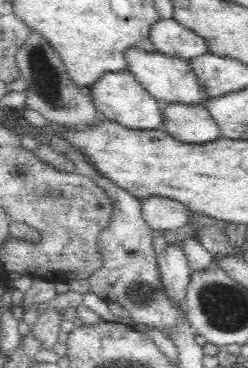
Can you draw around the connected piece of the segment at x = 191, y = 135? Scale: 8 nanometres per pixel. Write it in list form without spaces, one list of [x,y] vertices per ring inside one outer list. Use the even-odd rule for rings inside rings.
[[[162,106],[164,124],[162,131],[172,138],[194,146],[204,146],[221,139],[221,132],[205,107]]]

